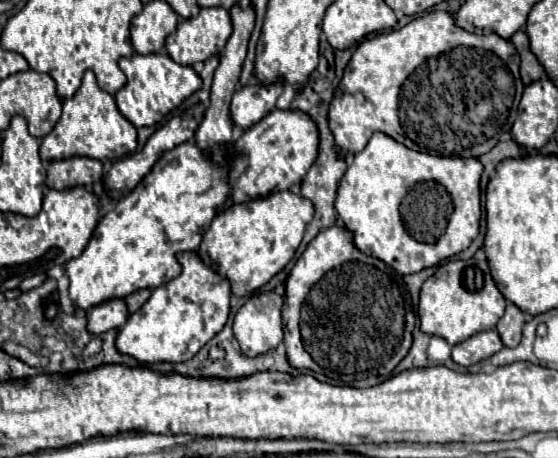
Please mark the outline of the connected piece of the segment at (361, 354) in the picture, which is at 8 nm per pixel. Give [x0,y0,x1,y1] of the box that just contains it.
[282,225,415,385]

